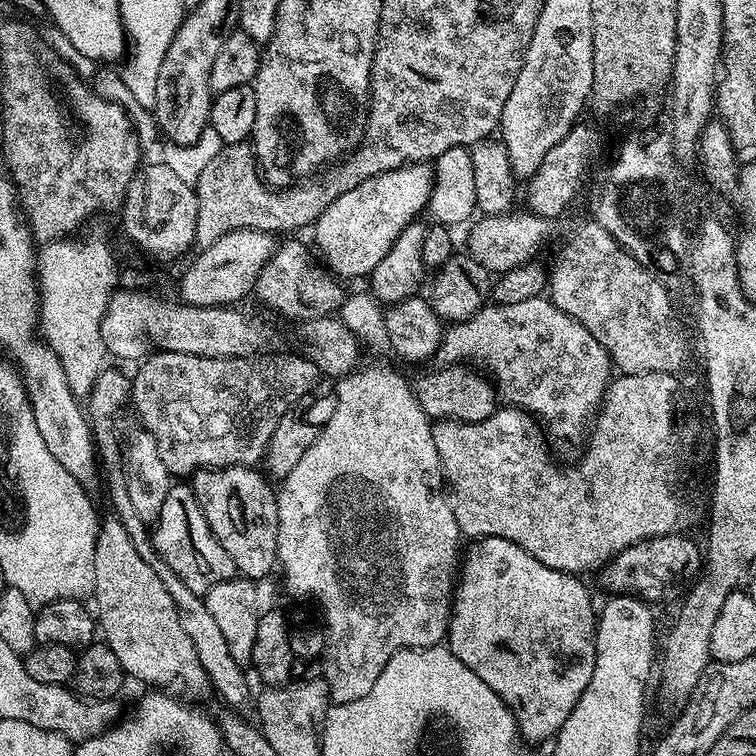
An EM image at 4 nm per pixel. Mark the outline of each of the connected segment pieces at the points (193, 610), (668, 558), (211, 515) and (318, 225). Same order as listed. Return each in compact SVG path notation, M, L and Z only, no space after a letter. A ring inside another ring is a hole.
M108 366L100 373L100 377L94 382L92 391L86 397L86 414L90 419L94 446L102 461L103 471L104 468L108 471L108 496L112 499L113 506L116 507L113 508L115 515L119 516L126 526L126 534L130 534L130 542L134 542L134 550L138 550L138 554L142 554L145 562L151 564L154 574L162 578L162 586L170 590L170 598L174 598L174 606L178 610L178 623L182 625L182 631L190 637L190 642L194 642L194 650L198 654L198 662L204 667L207 683L216 687L221 698L232 707L229 709L244 710L240 708L246 707L247 704L249 707L250 704L248 684L244 681L245 669L238 662L234 662L234 656L230 654L230 646L226 646L226 637L223 636L222 629L219 628L218 622L214 622L214 618L210 618L210 610L206 610L204 596L190 590L190 586L186 586L182 578L178 578L178 574L174 574L174 570L170 570L170 566L166 566L166 562L162 562L157 557L152 545L149 525L140 521L138 514L134 514L134 505L130 503L122 440L119 435L116 437L116 419L119 418L120 411L124 407L126 409L129 407L131 395L132 382L129 373L119 372L118 369Z
M685 534L655 536L649 540L639 540L622 550L613 560L599 569L598 576L608 594L635 594L645 601L654 602L664 596L664 591L672 584L675 576L687 572L699 573L702 568L702 548Z
M252 466L201 468L192 473L190 487L214 538L230 554L237 573L245 580L261 582L278 568L278 502L277 489L268 485L269 477L256 471L260 470Z
M427 163L405 164L403 168L395 168L366 178L366 182L354 186L354 190L346 190L346 194L334 198L334 202L326 206L326 210L317 218L314 225L316 244L328 263L327 271L333 277L345 276L348 280L354 279L355 276L371 277L374 266L378 266L378 262L386 258L390 246L394 246L394 238L398 238L398 234L402 234L402 230L419 217L416 216L419 212L423 213L427 209L432 189L432 173L433 169Z

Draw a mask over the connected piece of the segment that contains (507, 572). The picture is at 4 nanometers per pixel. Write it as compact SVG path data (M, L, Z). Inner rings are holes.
M481 536L472 549L465 551L458 569L458 583L454 589L452 616L448 619L447 647L453 654L514 714L521 737L529 745L537 746L543 739L555 736L570 718L570 710L582 698L582 690L594 674L596 657L597 609L592 609L592 596L579 575L559 572L542 566L538 558L526 554L522 546L506 538Z

